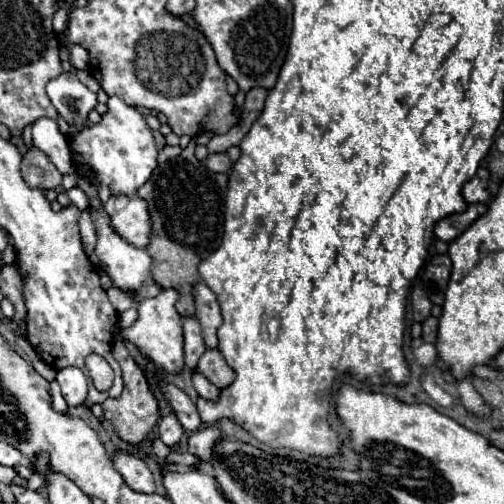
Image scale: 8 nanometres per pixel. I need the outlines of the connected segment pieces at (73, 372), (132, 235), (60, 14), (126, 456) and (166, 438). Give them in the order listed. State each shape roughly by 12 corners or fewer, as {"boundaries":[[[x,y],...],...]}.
{"boundaries":[[[78,367],[56,371],[56,381],[70,407],[82,405],[88,387]],[[138,195],[110,197],[110,227],[130,245],[146,247],[150,215]],[[59,8],[53,17],[53,29],[62,34],[67,28],[69,12]],[[118,451],[114,467],[130,489],[154,493],[144,459]],[[176,415],[160,421],[158,433],[164,445],[174,447],[184,429]]]}

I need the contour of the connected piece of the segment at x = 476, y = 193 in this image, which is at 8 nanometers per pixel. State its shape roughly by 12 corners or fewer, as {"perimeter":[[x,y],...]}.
{"perimeter":[[488,171],[478,173],[462,187],[468,203],[488,203]]}

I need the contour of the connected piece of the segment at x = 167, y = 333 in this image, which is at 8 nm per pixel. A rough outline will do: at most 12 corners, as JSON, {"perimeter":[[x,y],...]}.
{"perimeter":[[178,291],[138,303],[124,339],[160,369],[184,369]]}

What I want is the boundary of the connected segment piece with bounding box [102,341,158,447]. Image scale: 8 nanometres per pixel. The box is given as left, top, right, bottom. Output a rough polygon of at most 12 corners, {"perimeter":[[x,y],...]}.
{"perimeter":[[122,341],[120,397],[102,403],[116,435],[140,447],[158,421],[158,401]]}

